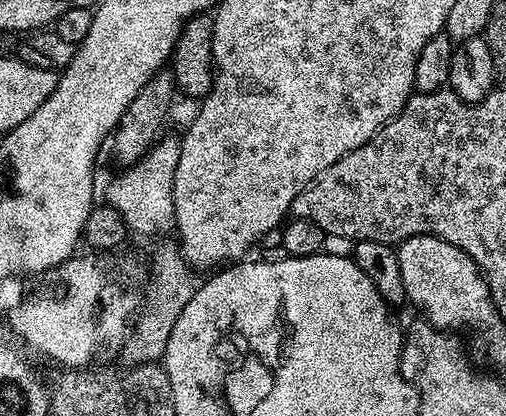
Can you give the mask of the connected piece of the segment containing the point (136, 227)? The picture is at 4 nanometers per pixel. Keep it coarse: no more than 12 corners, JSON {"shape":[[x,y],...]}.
{"shape":[[164,135],[107,184],[132,233],[175,226],[180,137]]}

